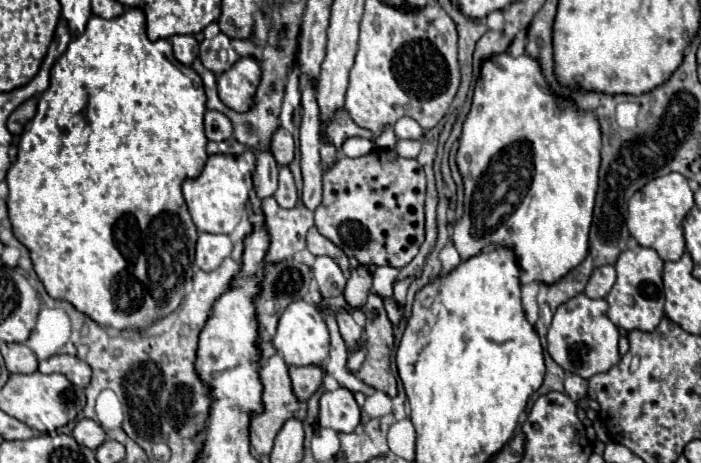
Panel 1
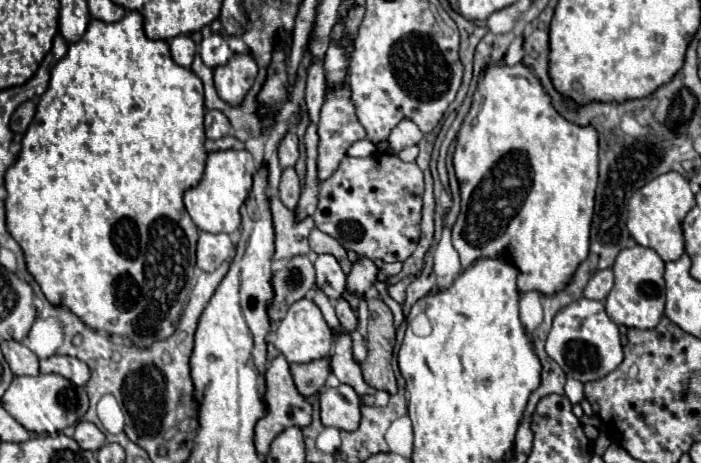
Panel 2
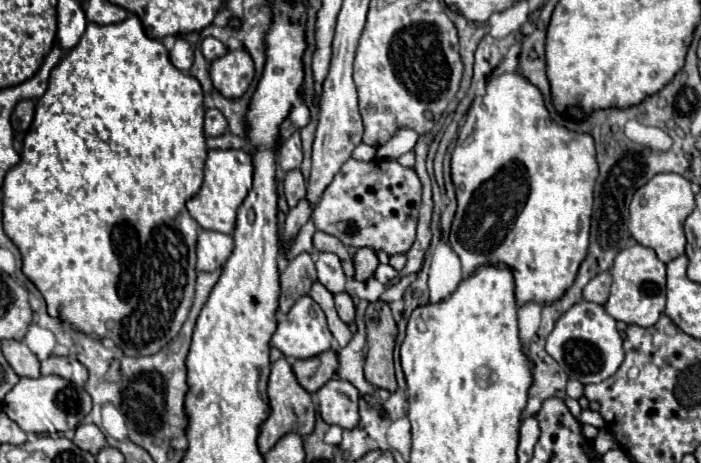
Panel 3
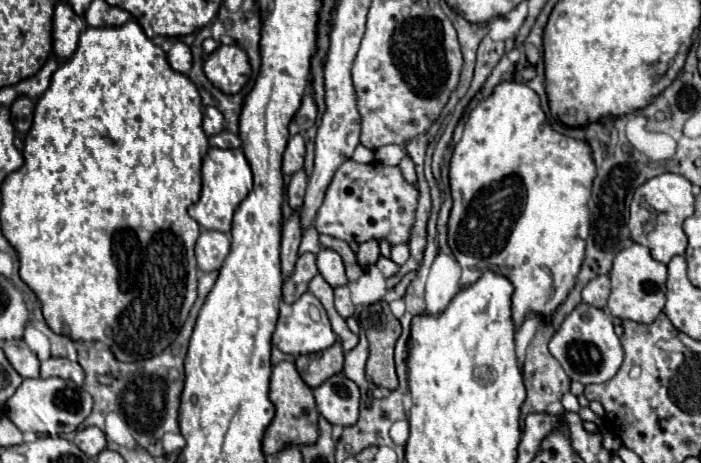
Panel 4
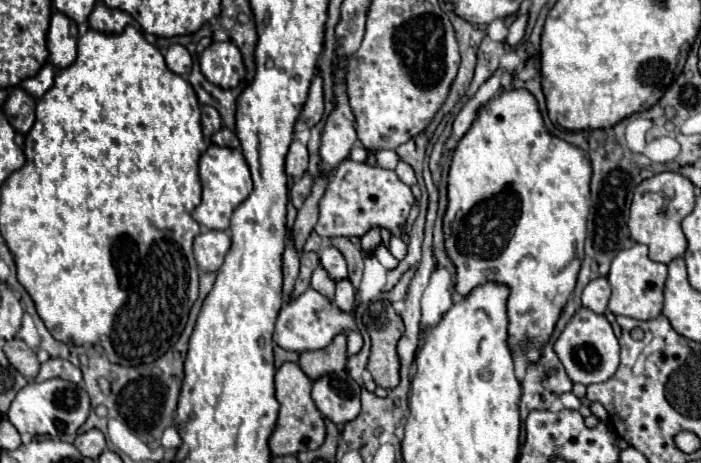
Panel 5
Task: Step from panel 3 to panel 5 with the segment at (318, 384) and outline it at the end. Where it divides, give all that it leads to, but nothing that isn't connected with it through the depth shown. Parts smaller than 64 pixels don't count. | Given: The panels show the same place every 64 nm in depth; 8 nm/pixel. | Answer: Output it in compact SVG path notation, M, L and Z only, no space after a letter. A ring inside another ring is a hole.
M340 332L328 348L316 350L316 352L302 352L300 354L300 368L308 374L308 378L316 380L328 372L342 372L348 362L346 354L348 338L344 332Z

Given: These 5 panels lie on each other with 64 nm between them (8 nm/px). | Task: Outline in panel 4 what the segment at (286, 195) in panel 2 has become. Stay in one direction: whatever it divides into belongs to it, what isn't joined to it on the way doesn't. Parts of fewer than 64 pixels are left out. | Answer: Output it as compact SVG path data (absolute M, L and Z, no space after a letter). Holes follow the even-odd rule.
M304 170L296 172L288 184L288 204L296 210L302 206L302 200L304 200L304 192L306 192L306 186L308 186L308 176Z

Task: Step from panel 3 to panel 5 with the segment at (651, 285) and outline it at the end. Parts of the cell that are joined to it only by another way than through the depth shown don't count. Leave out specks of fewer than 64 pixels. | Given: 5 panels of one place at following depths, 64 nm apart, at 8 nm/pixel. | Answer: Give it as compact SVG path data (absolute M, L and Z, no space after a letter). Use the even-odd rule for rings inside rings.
M634 244L632 248L622 250L610 266L608 282L612 288L610 296L610 312L616 316L628 316L636 320L650 320L662 312L664 304L664 280L666 280L666 266L660 262L652 262L648 258L648 248L642 244Z

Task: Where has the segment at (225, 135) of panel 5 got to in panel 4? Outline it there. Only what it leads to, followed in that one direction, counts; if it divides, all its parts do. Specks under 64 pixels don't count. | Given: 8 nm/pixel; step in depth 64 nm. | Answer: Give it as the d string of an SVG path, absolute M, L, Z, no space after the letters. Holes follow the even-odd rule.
M224 130L216 136L210 136L208 140L210 140L210 146L216 146L216 148L240 148L242 146L240 138L228 130Z

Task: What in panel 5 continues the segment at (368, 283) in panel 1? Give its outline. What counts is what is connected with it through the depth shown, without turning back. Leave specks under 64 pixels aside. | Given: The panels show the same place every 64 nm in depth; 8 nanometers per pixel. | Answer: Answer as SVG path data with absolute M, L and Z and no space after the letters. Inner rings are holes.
M370 228L364 236L362 236L362 248L364 250L372 250L374 246L378 246L380 244L380 230L378 228Z

